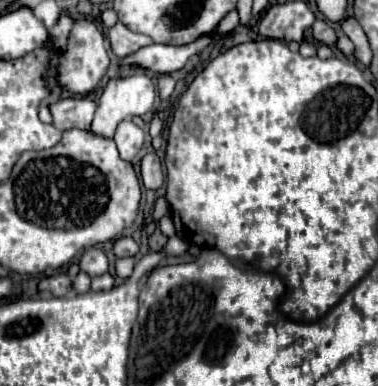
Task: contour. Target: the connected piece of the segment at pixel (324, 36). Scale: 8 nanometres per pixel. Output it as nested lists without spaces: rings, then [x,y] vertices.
[[[317,20],[317,22],[311,26],[311,30],[313,30],[313,38],[315,38],[319,44],[333,46],[333,44],[337,42],[337,34],[335,34],[333,26],[329,26],[329,24],[323,22],[323,20]]]

